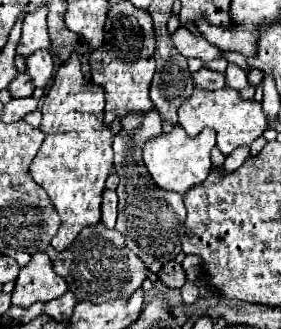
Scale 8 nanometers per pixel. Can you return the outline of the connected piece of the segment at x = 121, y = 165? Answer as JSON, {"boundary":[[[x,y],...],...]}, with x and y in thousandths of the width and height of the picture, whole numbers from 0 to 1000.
{"boundary":[[[534,334],[520,347],[448,353],[434,365],[434,395],[420,413],[406,413],[406,511],[427,541],[420,559],[420,675],[413,693],[448,717],[448,748],[512,796],[605,796],[626,772],[641,772],[641,729],[655,711],[655,669],[662,669],[662,632],[655,602],[641,590],[605,590],[591,578],[569,578],[548,565],[548,547],[534,541],[512,492],[505,492],[505,450],[527,426],[577,407],[577,359],[555,334]]]}

